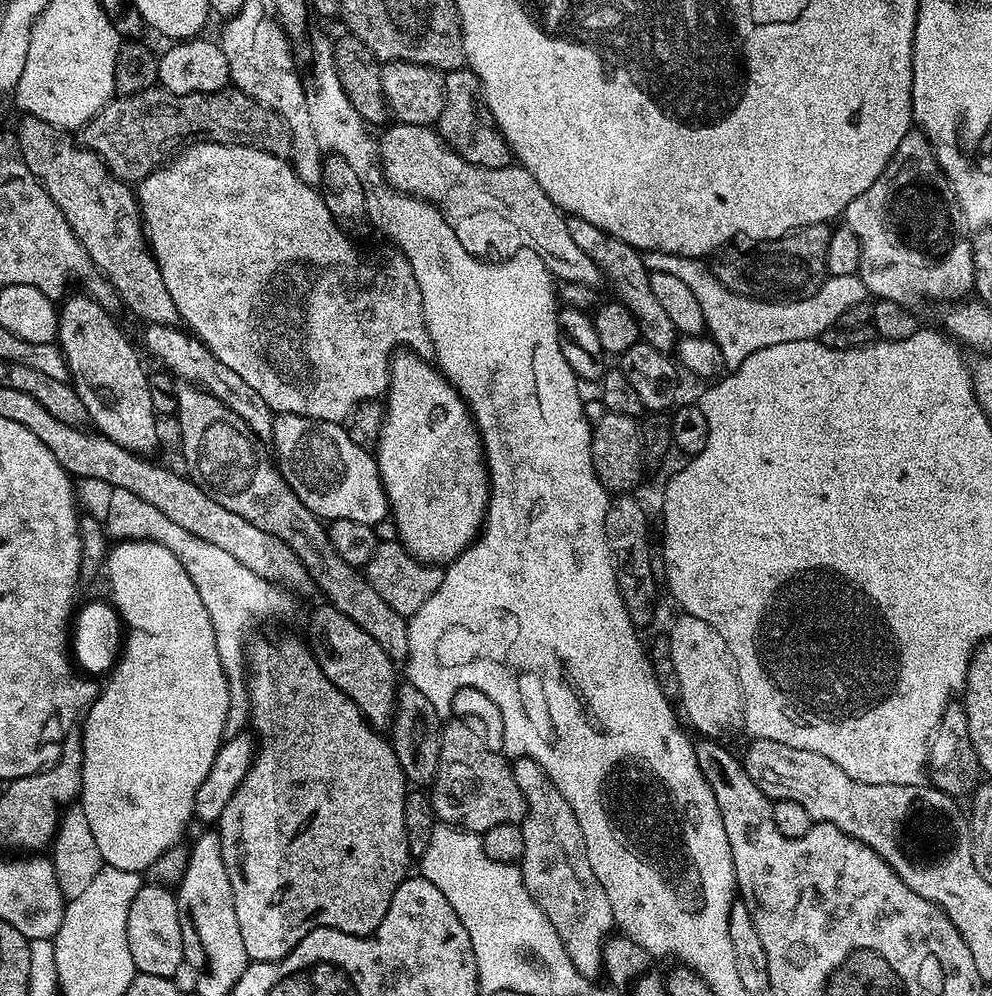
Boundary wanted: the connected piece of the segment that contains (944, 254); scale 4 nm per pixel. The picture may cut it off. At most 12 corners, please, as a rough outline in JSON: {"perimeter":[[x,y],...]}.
{"perimeter":[[923,131],[842,220],[873,297],[973,291],[974,244]]}

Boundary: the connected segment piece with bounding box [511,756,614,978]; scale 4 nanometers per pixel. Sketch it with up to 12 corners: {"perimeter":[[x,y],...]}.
{"perimeter":[[529,756],[518,865],[574,970],[593,978],[614,932],[582,826]]}

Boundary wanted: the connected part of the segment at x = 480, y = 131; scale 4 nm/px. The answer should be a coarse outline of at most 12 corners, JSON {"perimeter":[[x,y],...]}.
{"perimeter":[[465,66],[444,78],[440,137],[466,162],[513,163]]}

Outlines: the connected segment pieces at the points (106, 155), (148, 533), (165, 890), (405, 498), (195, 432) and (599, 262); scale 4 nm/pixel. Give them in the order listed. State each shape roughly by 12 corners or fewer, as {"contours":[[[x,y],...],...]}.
{"contours":[[[229,86],[116,96],[79,129],[115,179],[194,144],[288,158],[273,108]],[[113,488],[107,535],[158,542],[190,574],[228,679],[224,735],[250,720],[244,639],[293,597],[158,506]],[[141,883],[126,942],[139,974],[184,964],[171,887]],[[390,361],[374,455],[395,535],[447,566],[488,512],[460,391]],[[176,390],[188,479],[294,550],[393,662],[408,621],[338,558],[234,410]],[[568,216],[570,238],[636,316],[643,343],[671,353],[678,333],[643,255]]]}

